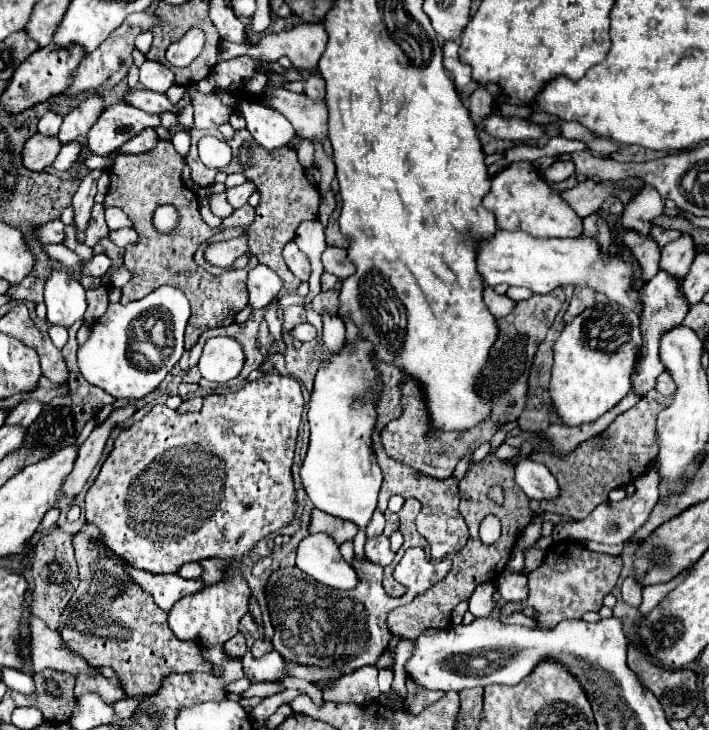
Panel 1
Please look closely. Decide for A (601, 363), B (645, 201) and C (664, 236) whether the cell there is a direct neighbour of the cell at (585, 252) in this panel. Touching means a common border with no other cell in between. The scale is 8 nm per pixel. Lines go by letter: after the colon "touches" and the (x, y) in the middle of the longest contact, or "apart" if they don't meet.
A: touches (625, 306)
B: apart
C: apart

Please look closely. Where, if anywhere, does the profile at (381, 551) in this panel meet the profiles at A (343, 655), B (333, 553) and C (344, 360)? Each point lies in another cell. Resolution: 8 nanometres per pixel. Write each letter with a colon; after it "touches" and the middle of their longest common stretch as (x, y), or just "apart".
A: touches (374, 562)
B: apart
C: touches (364, 548)

